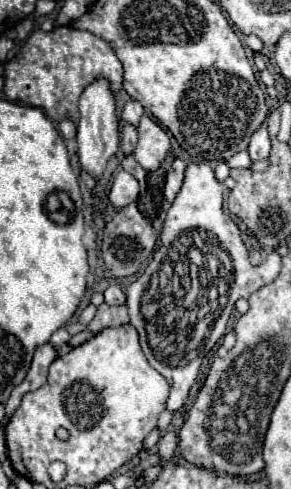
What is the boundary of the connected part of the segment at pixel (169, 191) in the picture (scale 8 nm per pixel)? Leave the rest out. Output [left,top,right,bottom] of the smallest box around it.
[164,159,186,201]

